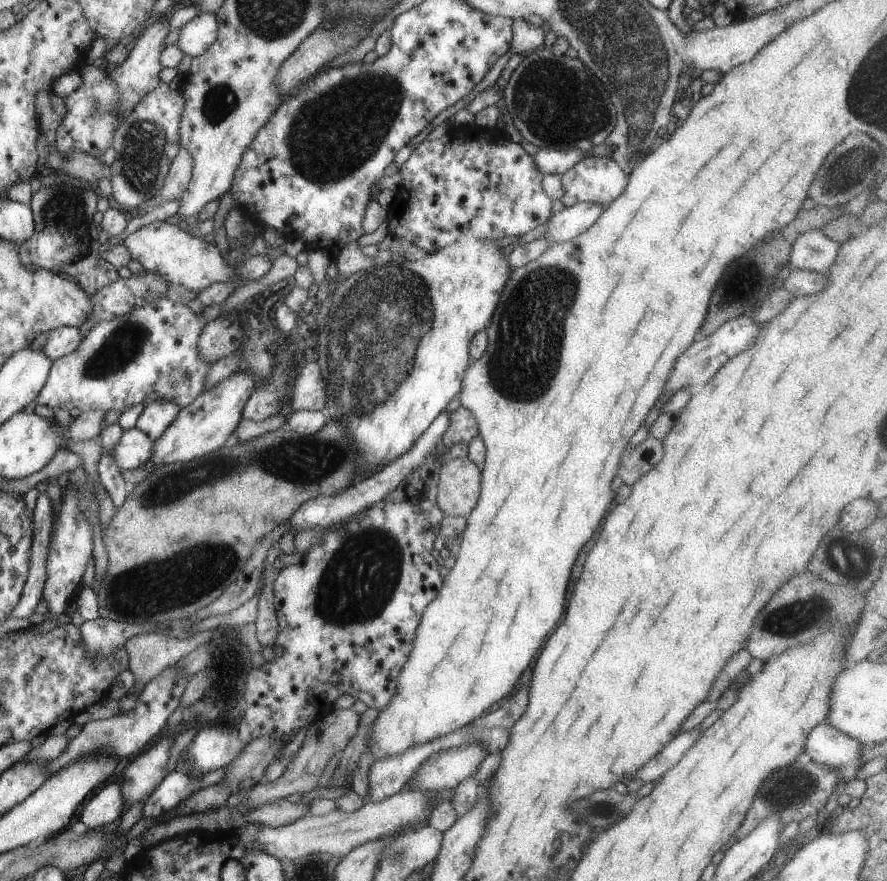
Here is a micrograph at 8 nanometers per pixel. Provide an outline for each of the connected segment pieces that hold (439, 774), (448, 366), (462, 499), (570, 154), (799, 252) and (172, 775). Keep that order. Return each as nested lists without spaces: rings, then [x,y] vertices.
[[[467,743],[463,746],[451,747],[437,751],[429,756],[427,762],[423,761],[417,770],[410,775],[406,783],[413,783],[409,791],[440,791],[441,789],[454,790],[464,778],[471,775],[479,766],[479,762],[488,755],[488,752],[479,743]]]
[[[463,234],[455,242],[445,245],[435,252],[427,253],[424,258],[416,261],[408,261],[403,258],[400,263],[397,263],[389,260],[382,265],[374,265],[354,272],[347,280],[337,280],[337,287],[333,292],[333,298],[331,298],[331,306],[329,306],[333,320],[323,326],[323,330],[319,332],[319,342],[317,342],[317,350],[325,350],[325,352],[319,352],[318,355],[311,358],[316,360],[318,365],[325,370],[327,400],[326,406],[321,412],[327,416],[327,419],[339,420],[347,428],[347,432],[353,438],[353,444],[357,448],[354,453],[358,456],[358,462],[355,466],[356,475],[368,476],[398,456],[405,454],[425,428],[431,424],[431,421],[444,410],[449,400],[459,392],[462,385],[462,374],[471,360],[468,355],[469,341],[477,331],[485,329],[490,323],[490,318],[493,316],[493,311],[510,272],[506,256],[503,255],[501,247],[497,247],[494,241],[475,238],[471,234]]]
[[[467,457],[448,460],[438,472],[436,503],[444,515],[466,517],[479,496],[479,467]]]
[[[542,148],[531,158],[543,176],[549,173],[561,175],[585,156],[588,156],[588,153],[577,149]]]
[[[813,229],[800,234],[790,250],[786,270],[813,270],[827,274],[837,254],[837,244],[825,237],[820,229]]]
[[[227,765],[206,772],[197,780],[175,770],[168,772],[144,801],[141,819],[155,819],[159,814],[170,811],[194,791],[219,783],[226,773]]]

